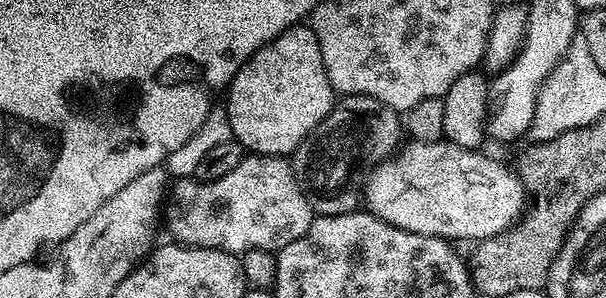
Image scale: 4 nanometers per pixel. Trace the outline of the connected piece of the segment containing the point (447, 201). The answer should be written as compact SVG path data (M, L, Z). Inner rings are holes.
M414 141L408 142L408 147L404 146L398 152L397 157L390 161L383 161L379 166L379 183L383 187L407 187L415 179L415 199L371 199L367 203L366 210L370 214L375 215L379 219L384 219L389 225L400 227L403 231L412 231L413 233L421 233L422 235L437 235L441 239L448 241L456 241L455 239L471 239L470 241L478 241L480 239L488 239L494 235L500 235L501 232L507 230L518 220L519 216L525 210L525 192L523 186L519 181L518 174L513 173L503 163L498 163L495 159L490 159L487 155L482 155L484 152L479 149L472 149L470 147L458 147L456 143L448 143L440 141L438 143L416 143Z

